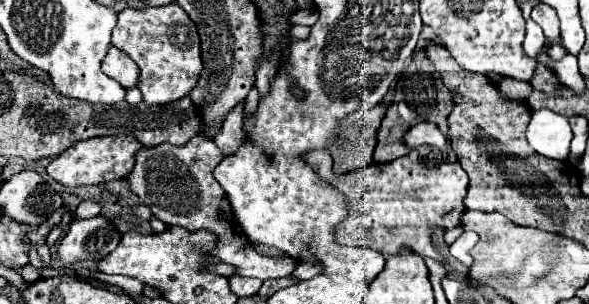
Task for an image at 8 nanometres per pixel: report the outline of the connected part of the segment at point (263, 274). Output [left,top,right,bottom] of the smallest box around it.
[126,135,298,279]

